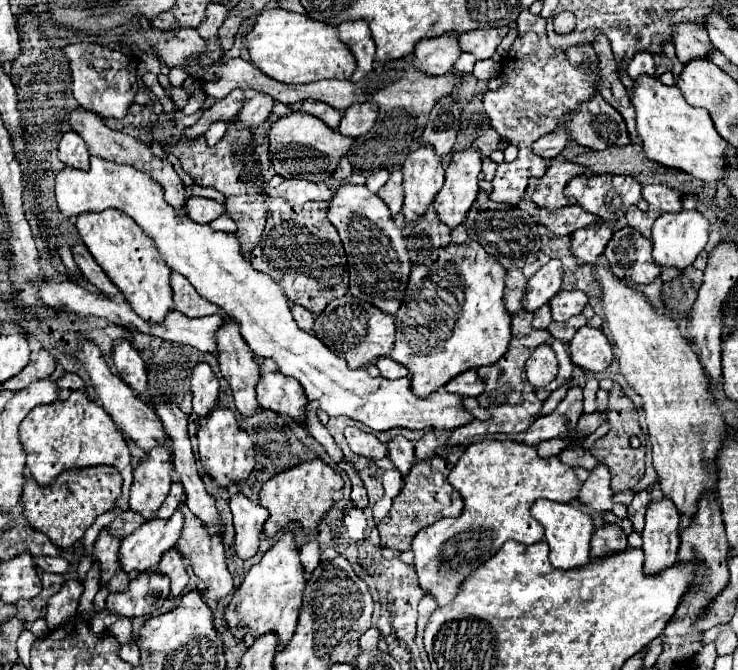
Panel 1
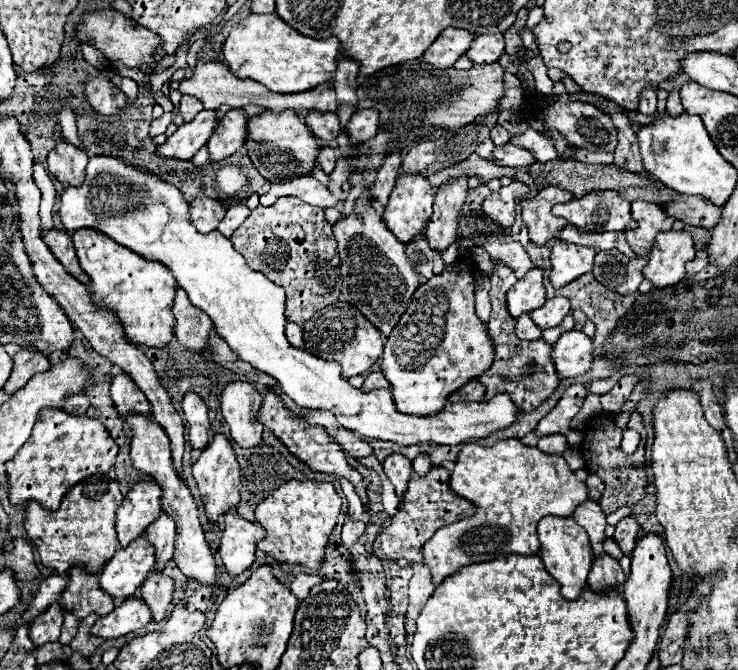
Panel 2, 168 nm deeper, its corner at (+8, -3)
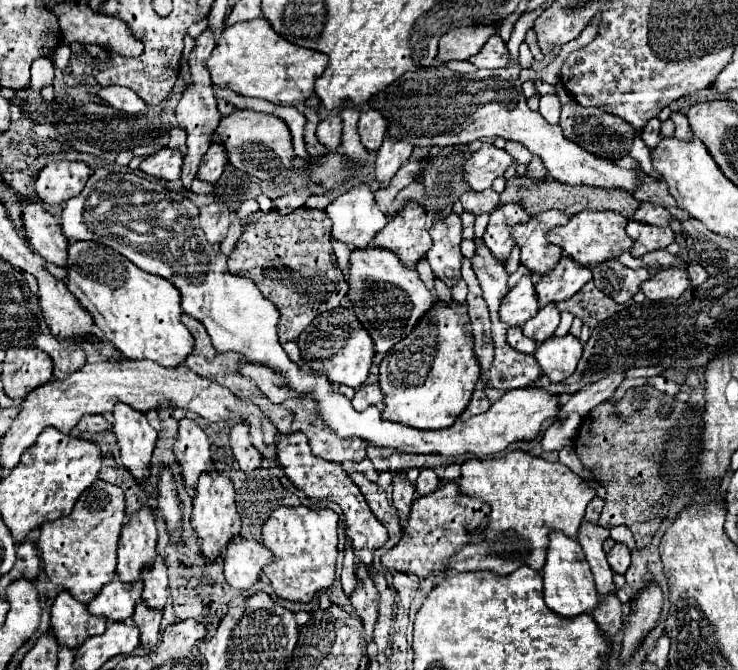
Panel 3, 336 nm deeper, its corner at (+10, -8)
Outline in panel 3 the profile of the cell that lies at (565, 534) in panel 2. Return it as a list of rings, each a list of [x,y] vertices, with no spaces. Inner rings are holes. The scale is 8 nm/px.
[[[562,532],[550,534],[550,550],[546,564],[542,568],[542,578],[544,578],[544,602],[558,616],[574,618],[580,614],[590,614],[600,604],[600,596],[594,588],[594,576],[590,572],[590,566],[586,564],[580,544],[574,538],[564,536]]]

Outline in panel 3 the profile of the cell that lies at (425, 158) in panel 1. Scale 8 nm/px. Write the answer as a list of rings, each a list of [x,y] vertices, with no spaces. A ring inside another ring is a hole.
[[[406,202],[406,206],[386,224],[384,230],[372,240],[374,248],[386,248],[394,252],[406,268],[414,268],[418,260],[430,250],[430,218],[418,202]]]

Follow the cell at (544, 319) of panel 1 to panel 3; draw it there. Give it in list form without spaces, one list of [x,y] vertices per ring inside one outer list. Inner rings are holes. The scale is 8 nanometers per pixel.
[[[508,328],[508,344],[514,350],[524,352],[524,354],[532,354],[536,350],[536,346],[538,346],[532,338],[526,338],[520,328]]]

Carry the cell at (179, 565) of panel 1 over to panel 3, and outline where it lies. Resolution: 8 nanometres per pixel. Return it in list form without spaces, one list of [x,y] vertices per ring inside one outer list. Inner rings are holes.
[[[144,602],[136,604],[132,622],[138,626],[140,630],[140,646],[146,650],[154,650],[156,642],[158,642],[158,628],[160,628],[160,620],[162,620],[162,612],[158,610],[150,610]]]

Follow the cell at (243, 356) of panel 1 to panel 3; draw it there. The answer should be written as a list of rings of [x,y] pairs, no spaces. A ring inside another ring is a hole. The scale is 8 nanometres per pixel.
[[[236,424],[230,432],[230,448],[234,452],[234,458],[240,464],[240,470],[244,472],[252,472],[256,468],[260,468],[262,464],[262,456],[260,452],[250,444],[248,440],[248,426],[246,424]]]

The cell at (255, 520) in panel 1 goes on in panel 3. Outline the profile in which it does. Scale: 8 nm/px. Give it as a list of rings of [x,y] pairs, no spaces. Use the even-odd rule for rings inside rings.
[[[236,536],[224,552],[224,576],[232,588],[248,590],[258,582],[262,568],[272,560],[274,556],[264,544]]]

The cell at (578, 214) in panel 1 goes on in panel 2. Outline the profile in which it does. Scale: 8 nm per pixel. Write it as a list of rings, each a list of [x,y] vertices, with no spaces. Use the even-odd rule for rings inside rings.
[[[566,225],[564,231],[560,231],[560,239],[576,243],[576,245],[588,245],[594,249],[620,249],[624,255],[634,255],[622,231],[586,233],[586,231],[576,231],[576,227]]]

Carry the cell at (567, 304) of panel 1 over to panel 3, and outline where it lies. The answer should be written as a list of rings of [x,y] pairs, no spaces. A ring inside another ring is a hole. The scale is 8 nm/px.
[[[548,304],[548,306],[540,308],[538,314],[522,326],[522,334],[540,344],[540,342],[548,340],[554,334],[558,324],[560,324],[560,312],[554,304]]]

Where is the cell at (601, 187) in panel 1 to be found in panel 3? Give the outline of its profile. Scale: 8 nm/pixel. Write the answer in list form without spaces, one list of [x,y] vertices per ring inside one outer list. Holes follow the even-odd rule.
[[[586,210],[586,212],[572,216],[566,226],[550,230],[546,240],[554,246],[560,246],[566,252],[566,256],[570,256],[574,262],[592,268],[610,258],[618,258],[622,252],[628,252],[632,248],[632,240],[626,234],[626,224],[628,224],[628,220],[624,216],[614,214],[610,210],[606,210],[606,212]]]

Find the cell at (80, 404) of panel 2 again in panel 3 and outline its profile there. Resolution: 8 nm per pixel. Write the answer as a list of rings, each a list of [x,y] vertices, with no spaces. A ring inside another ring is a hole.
[[[86,414],[76,428],[78,428],[80,432],[106,432],[106,430],[112,428],[112,422],[110,422],[106,416]]]

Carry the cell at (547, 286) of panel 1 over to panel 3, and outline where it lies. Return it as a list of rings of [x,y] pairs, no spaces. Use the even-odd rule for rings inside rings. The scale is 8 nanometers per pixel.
[[[530,274],[522,276],[520,282],[504,296],[500,304],[500,320],[508,326],[522,326],[538,312],[536,290]]]

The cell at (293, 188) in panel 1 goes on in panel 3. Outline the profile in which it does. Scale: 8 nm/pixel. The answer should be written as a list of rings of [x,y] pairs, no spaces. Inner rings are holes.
[[[332,240],[332,246],[334,246],[334,252],[336,252],[336,258],[338,258],[338,264],[342,268],[342,274],[348,282],[348,262],[350,262],[350,250],[346,244],[338,242],[338,240]]]

